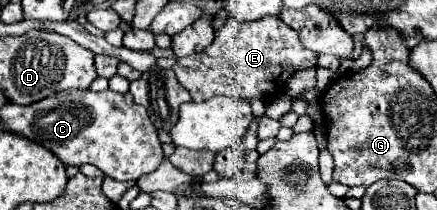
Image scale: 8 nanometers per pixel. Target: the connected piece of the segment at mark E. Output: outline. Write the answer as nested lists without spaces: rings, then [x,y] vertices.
[[[227,18],[225,24],[215,30],[213,44],[199,54],[179,58],[173,72],[195,102],[209,100],[217,94],[263,100],[273,94],[273,90],[282,90],[277,84],[286,84],[295,72],[313,66],[317,66],[317,54],[307,50],[295,30],[281,22],[281,18],[261,18],[255,22],[235,22],[235,18]]]

